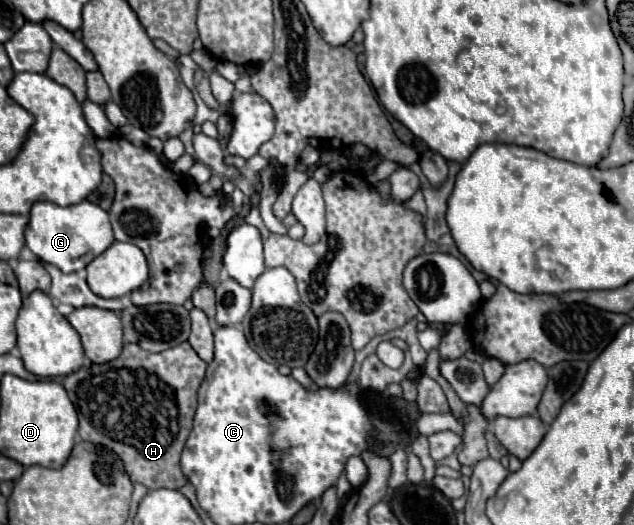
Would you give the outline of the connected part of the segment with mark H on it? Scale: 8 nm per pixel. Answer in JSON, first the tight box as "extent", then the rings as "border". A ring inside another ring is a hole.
{"extent":[63,343,207,489],"border":[[[127,343],[117,359],[103,365],[81,367],[79,371],[67,375],[63,383],[79,415],[79,437],[119,455],[133,483],[141,483],[147,489],[181,489],[187,483],[187,477],[179,467],[179,457],[191,431],[197,409],[197,389],[205,377],[205,369],[207,363],[189,343],[181,343],[163,353],[149,353],[135,343]]]}

